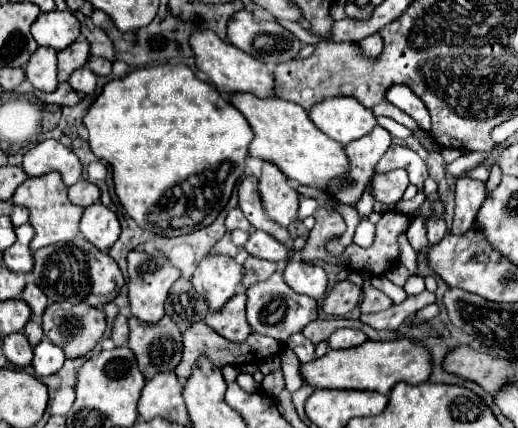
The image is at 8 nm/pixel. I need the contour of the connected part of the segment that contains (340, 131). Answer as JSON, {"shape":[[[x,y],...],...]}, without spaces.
{"shape":[[[335,96],[317,102],[309,110],[309,118],[317,128],[341,144],[369,134],[377,124],[373,110],[359,104],[353,96]]]}

